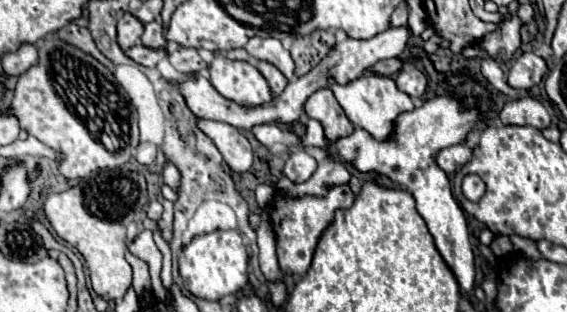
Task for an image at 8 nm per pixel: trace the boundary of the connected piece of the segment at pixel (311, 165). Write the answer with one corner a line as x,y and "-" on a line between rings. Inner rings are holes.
300,149
288,157
288,161
284,165
284,175
294,183
302,183
302,181
308,181
312,177
314,169
316,169
314,157
308,151

